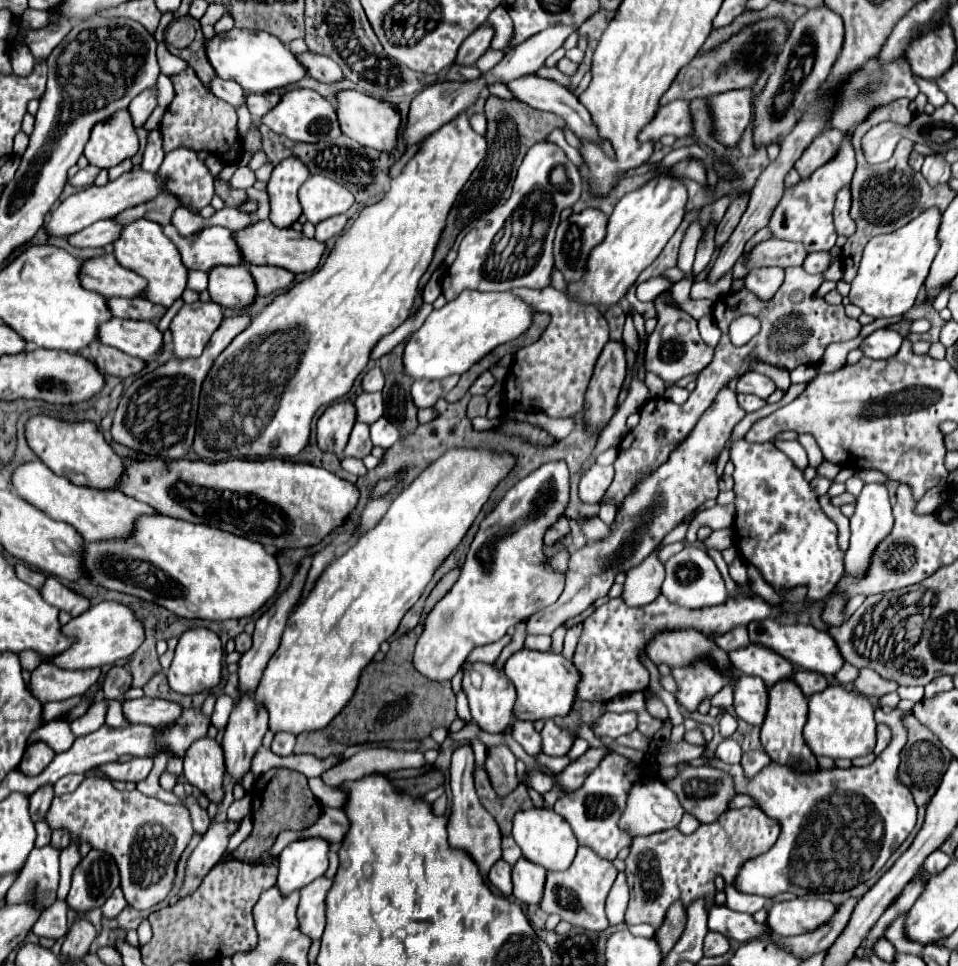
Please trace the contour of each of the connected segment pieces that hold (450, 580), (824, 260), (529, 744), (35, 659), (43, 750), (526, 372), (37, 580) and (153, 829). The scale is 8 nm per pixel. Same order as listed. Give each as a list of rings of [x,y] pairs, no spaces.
[[[453,569],[453,571],[449,571],[449,573],[447,573],[447,575],[445,575],[445,577],[443,577],[435,587],[433,587],[433,591],[431,591],[429,597],[427,597],[427,605],[425,605],[423,615],[427,615],[427,613],[433,609],[433,605],[449,593],[449,589],[455,585],[457,577],[459,577],[459,569]]]
[[[809,253],[801,267],[807,273],[823,273],[829,265],[831,265],[831,255],[829,253]]]
[[[515,719],[513,725],[511,725],[511,735],[513,735],[513,739],[515,739],[529,755],[537,755],[537,753],[539,753],[541,737],[539,737],[539,733],[533,729],[533,723]]]
[[[25,649],[25,651],[19,653],[19,661],[21,661],[23,669],[33,671],[39,665],[39,655],[35,651],[31,651],[31,649]]]
[[[35,741],[27,747],[27,753],[23,755],[19,769],[23,769],[23,773],[41,773],[53,755],[55,755],[55,751],[47,743]]]
[[[553,287],[545,289],[511,289],[521,301],[531,305],[535,311],[547,313],[551,317],[541,339],[517,351],[515,365],[511,365],[507,383],[515,381],[521,395],[529,399],[529,405],[521,405],[527,413],[545,413],[547,417],[573,417],[585,411],[585,391],[593,373],[593,365],[609,340],[607,319],[599,309],[571,309],[561,291]]]
[[[17,563],[17,565],[15,565],[15,573],[17,573],[17,577],[19,577],[21,581],[25,581],[25,583],[33,585],[35,589],[39,589],[39,587],[43,585],[43,581],[47,579],[47,577],[45,577],[45,573],[35,571],[35,569],[31,569],[31,567],[23,565],[23,563]]]
[[[85,777],[73,793],[55,797],[45,821],[51,831],[69,831],[71,841],[89,843],[93,849],[111,853],[121,871],[125,899],[135,909],[149,909],[167,897],[175,865],[193,835],[185,805],[169,805],[137,789],[117,791],[111,781],[101,777]]]

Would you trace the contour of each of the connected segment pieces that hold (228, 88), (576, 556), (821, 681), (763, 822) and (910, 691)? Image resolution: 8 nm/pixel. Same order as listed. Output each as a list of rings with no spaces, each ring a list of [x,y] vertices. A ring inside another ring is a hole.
[[[215,75],[215,77],[209,81],[209,89],[211,89],[217,97],[221,97],[223,101],[229,101],[233,107],[239,107],[239,105],[243,103],[243,89],[241,89],[241,85],[235,83],[235,81],[223,81],[221,77]]]
[[[729,387],[719,389],[715,401],[691,431],[691,437],[687,437],[687,441],[683,441],[683,445],[671,453],[669,461],[651,473],[651,477],[641,481],[633,489],[631,497],[623,501],[623,509],[619,509],[615,523],[611,525],[611,537],[605,541],[589,543],[571,555],[573,567],[571,573],[567,573],[565,589],[559,601],[529,617],[527,635],[551,635],[563,621],[581,615],[595,599],[609,593],[617,571],[629,571],[631,567],[639,565],[657,547],[657,543],[661,543],[661,539],[683,521],[685,515],[703,505],[707,499],[715,499],[719,495],[715,461],[731,437],[733,427],[743,417],[745,413],[737,405],[735,391]]]
[[[799,671],[799,673],[795,673],[793,679],[801,687],[805,697],[811,697],[813,693],[827,687],[827,679],[821,673],[815,673],[815,671]]]
[[[743,807],[729,809],[715,823],[699,825],[699,829],[691,835],[683,835],[675,827],[661,833],[635,837],[635,841],[631,843],[631,853],[625,859],[625,873],[631,891],[625,923],[649,923],[657,931],[675,901],[681,901],[687,909],[687,905],[691,905],[693,901],[705,899],[705,907],[709,911],[715,905],[715,877],[721,875],[727,885],[735,887],[735,877],[739,875],[741,867],[749,859],[767,853],[775,845],[777,835],[777,821],[767,817],[761,809]]]
[[[899,687],[897,693],[901,699],[911,699],[911,701],[923,699],[923,687]]]

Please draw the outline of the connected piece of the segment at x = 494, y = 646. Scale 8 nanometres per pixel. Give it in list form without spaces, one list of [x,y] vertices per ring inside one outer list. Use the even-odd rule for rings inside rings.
[[[505,635],[505,637],[503,637],[503,639],[499,639],[497,643],[489,643],[489,645],[475,647],[475,649],[469,653],[469,657],[467,657],[465,661],[467,661],[467,663],[473,663],[473,661],[493,663],[493,661],[499,657],[501,649],[503,649],[507,643],[511,643],[511,635]]]

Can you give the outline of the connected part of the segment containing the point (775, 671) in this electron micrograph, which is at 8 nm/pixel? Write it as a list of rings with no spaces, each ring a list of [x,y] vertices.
[[[747,645],[747,649],[731,651],[729,659],[737,671],[761,677],[767,687],[793,677],[793,665],[787,659],[771,653],[771,649],[759,649],[759,645]]]

